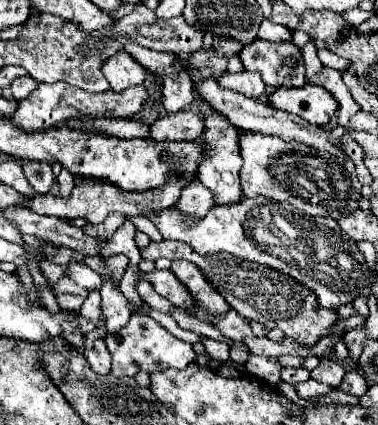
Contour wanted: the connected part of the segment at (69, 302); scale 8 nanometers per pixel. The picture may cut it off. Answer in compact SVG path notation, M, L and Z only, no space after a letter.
M54 293L58 305L64 309L64 311L78 311L82 307L82 297L78 295L72 295L72 293L62 293L62 295L57 295Z

